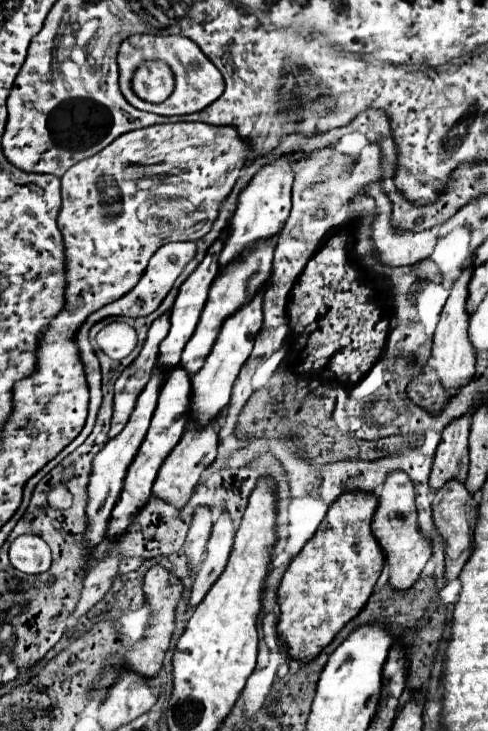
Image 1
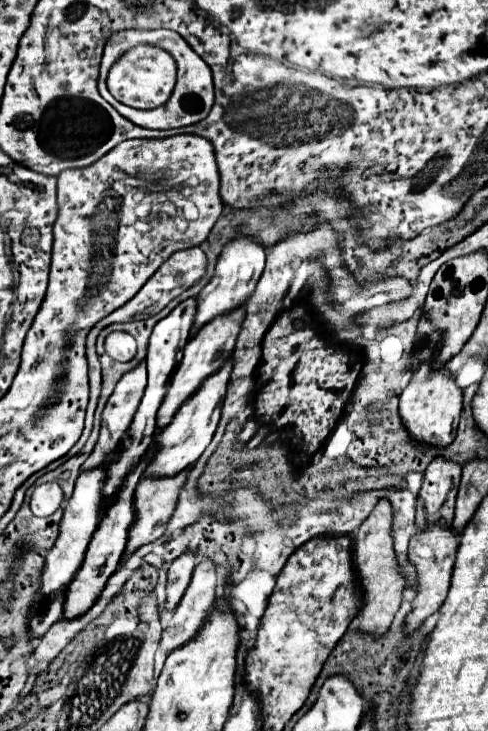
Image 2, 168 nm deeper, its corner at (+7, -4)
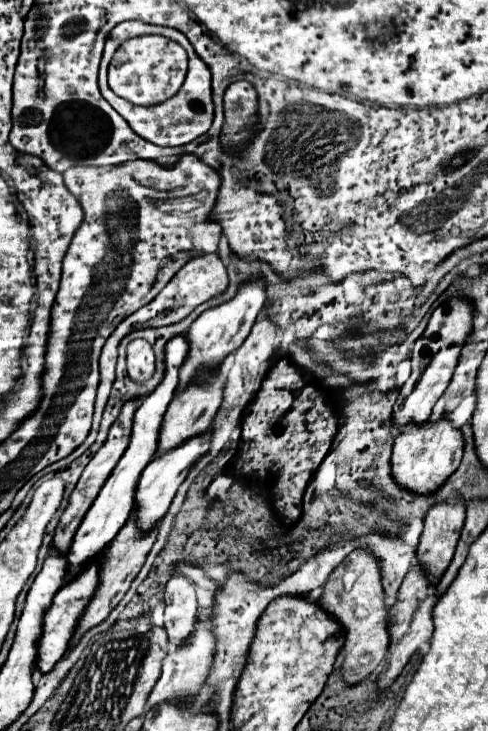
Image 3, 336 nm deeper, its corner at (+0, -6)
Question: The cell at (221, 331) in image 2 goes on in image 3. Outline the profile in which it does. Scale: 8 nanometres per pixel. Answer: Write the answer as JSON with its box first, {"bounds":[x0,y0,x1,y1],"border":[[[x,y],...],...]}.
{"bounds":[158,369,224,455],"border":[[[218,369],[218,373],[214,373],[214,377],[210,381],[204,381],[204,383],[194,381],[194,385],[188,385],[186,389],[182,389],[182,393],[174,395],[174,399],[168,405],[168,411],[164,415],[164,421],[162,421],[160,439],[158,439],[158,455],[166,453],[168,449],[174,449],[182,441],[186,441],[198,433],[204,433],[210,427],[210,423],[222,403],[222,393],[224,393],[224,373],[222,373],[222,369]]]}

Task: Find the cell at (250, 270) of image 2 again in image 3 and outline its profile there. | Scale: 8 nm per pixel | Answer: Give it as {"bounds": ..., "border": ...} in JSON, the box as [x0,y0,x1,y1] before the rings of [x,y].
{"bounds":[178,277,266,391],"border":[[[254,277],[254,281],[244,281],[244,285],[238,285],[238,293],[230,301],[206,309],[190,325],[190,329],[188,329],[190,351],[188,351],[184,365],[180,367],[178,391],[190,383],[190,379],[194,377],[198,367],[218,367],[230,351],[234,351],[242,345],[242,341],[250,333],[254,319],[256,319],[258,311],[262,309],[264,301],[266,301],[266,281],[262,281],[262,277]]]}

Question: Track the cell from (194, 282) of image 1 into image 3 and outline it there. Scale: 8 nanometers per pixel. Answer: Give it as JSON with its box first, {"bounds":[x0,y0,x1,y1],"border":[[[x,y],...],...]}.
{"bounds":[68,333,188,579],"border":[[[182,333],[174,335],[164,345],[164,377],[158,383],[158,387],[138,407],[138,411],[134,415],[134,429],[132,429],[130,445],[126,449],[126,453],[122,455],[122,459],[118,461],[118,465],[114,467],[108,481],[104,483],[104,487],[100,489],[98,497],[94,499],[92,507],[88,509],[86,517],[82,519],[82,525],[78,527],[78,531],[74,535],[74,541],[72,541],[72,547],[68,553],[70,555],[68,557],[68,563],[70,563],[68,579],[72,579],[82,569],[82,565],[86,565],[86,561],[94,559],[104,547],[108,547],[108,543],[116,537],[116,533],[126,523],[126,519],[134,507],[134,493],[138,487],[138,477],[142,475],[142,469],[146,469],[146,465],[154,459],[154,455],[158,451],[158,433],[160,433],[162,417],[166,413],[168,403],[172,401],[172,397],[176,393],[178,371],[182,367],[182,361],[186,361],[186,353],[188,353],[188,341],[186,341],[186,335],[182,335]]]}

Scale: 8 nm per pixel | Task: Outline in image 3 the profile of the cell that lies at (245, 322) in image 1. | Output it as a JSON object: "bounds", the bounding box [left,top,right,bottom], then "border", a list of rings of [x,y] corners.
{"bounds":[136,427,212,529],"border":[[[212,427],[208,429],[208,433],[200,433],[198,437],[190,437],[190,441],[184,441],[182,445],[158,455],[156,459],[150,461],[150,465],[142,471],[142,477],[138,481],[138,489],[136,489],[136,507],[138,507],[138,525],[140,529],[152,529],[168,511],[174,493],[178,491],[178,487],[184,483],[184,479],[188,477],[192,465],[208,453],[210,449],[210,437],[212,437]]]}

